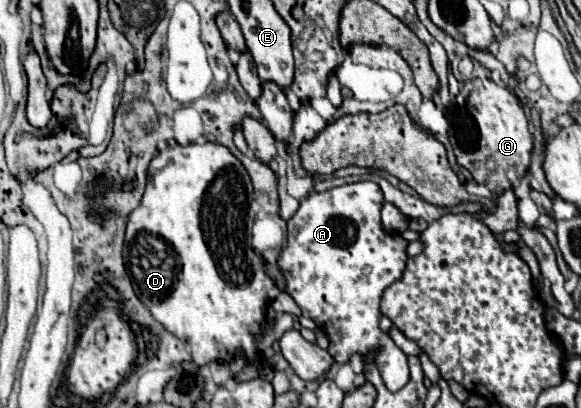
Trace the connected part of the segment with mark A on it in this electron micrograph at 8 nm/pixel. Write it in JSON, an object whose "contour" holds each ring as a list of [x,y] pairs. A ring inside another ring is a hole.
{"contour":[[[371,180],[337,186],[319,194],[319,198],[303,200],[295,216],[287,222],[289,228],[287,248],[281,250],[277,266],[285,276],[287,294],[291,294],[291,298],[297,302],[303,316],[315,320],[317,326],[325,330],[325,334],[329,336],[331,340],[329,354],[333,356],[333,360],[349,362],[353,352],[365,356],[369,350],[375,350],[377,368],[383,376],[385,386],[391,392],[397,392],[409,382],[409,366],[405,352],[379,328],[379,320],[381,320],[379,302],[383,290],[393,282],[397,282],[405,270],[407,240],[403,240],[399,234],[391,236],[389,232],[385,232],[385,228],[381,228],[381,216],[379,216],[381,204],[383,204],[383,192]]]}

